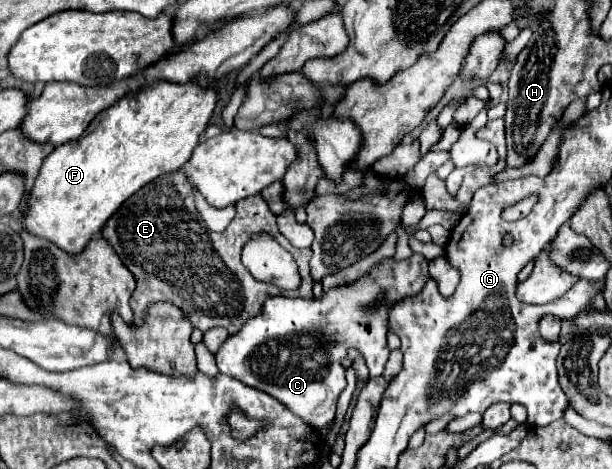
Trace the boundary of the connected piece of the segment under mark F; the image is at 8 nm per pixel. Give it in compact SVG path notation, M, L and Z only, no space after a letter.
M161 81L153 87L147 87L145 91L139 91L135 97L123 97L111 109L99 113L77 141L55 147L53 153L43 161L43 167L29 193L27 207L19 215L21 223L29 233L55 243L65 253L81 253L87 247L87 241L101 237L101 229L107 223L107 217L111 217L111 213L115 213L119 205L127 201L127 197L137 193L155 177L173 173L189 161L201 133L209 123L215 101L215 91L195 81L187 85Z

